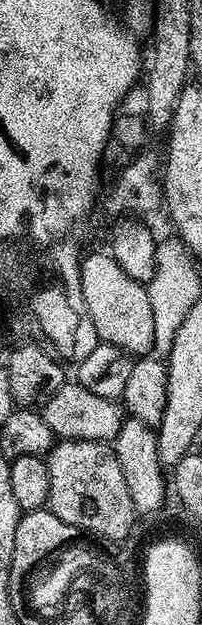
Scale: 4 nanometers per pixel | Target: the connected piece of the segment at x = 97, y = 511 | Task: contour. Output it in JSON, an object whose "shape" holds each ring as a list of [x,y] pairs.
{"shape":[[[58,439],[47,457],[49,466],[49,477],[51,478],[51,490],[49,491],[49,503],[47,505],[50,512],[55,514],[55,518],[63,518],[63,522],[71,522],[71,526],[79,526],[83,531],[90,532],[92,536],[102,536],[110,542],[125,540],[129,536],[129,531],[133,528],[133,523],[139,519],[137,507],[131,502],[131,493],[127,491],[127,481],[123,479],[123,470],[119,466],[119,458],[115,458],[112,447],[108,443],[99,440],[63,440]]]}

